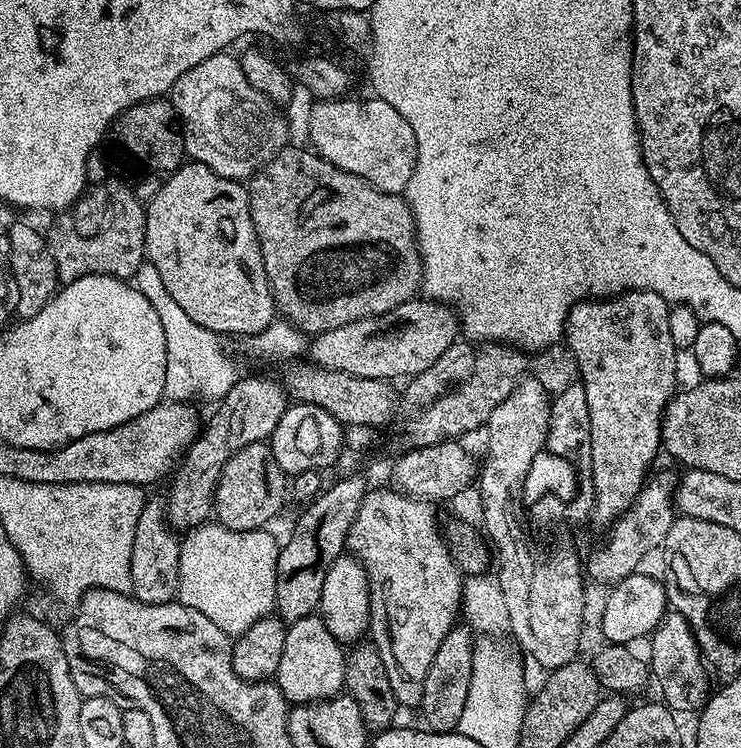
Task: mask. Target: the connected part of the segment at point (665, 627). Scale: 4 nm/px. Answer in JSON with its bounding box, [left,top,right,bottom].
[650,610,709,714]

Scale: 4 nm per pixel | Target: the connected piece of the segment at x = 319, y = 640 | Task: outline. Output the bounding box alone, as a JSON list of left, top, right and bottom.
[274,615,345,706]

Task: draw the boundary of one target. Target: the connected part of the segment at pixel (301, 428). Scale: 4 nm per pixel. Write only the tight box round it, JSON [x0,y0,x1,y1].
[270,402,345,478]

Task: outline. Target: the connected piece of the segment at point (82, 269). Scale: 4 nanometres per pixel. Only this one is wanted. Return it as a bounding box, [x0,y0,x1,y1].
[46,178,146,281]

